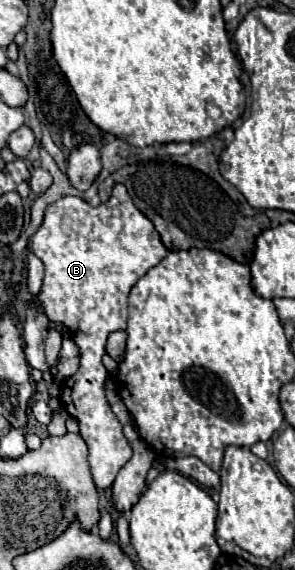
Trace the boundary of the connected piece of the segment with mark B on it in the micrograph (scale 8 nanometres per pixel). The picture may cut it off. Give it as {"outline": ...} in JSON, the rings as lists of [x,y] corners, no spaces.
{"outline":[[[117,184],[113,188],[111,198],[93,208],[85,200],[77,196],[65,196],[51,204],[45,212],[45,220],[41,228],[35,232],[31,240],[31,250],[33,254],[45,264],[45,278],[43,278],[43,288],[39,292],[39,302],[43,304],[49,320],[63,324],[75,344],[81,350],[81,366],[77,374],[73,374],[63,386],[61,386],[61,404],[69,412],[69,416],[79,420],[81,426],[81,438],[89,446],[89,464],[91,464],[91,474],[95,480],[97,490],[107,490],[111,488],[117,472],[123,468],[123,464],[129,462],[131,458],[131,446],[127,438],[123,436],[123,426],[111,412],[107,400],[105,400],[105,382],[109,378],[109,372],[105,370],[101,358],[105,354],[105,344],[107,336],[117,330],[127,328],[127,296],[133,284],[153,266],[157,266],[165,254],[167,248],[161,244],[161,236],[157,236],[157,230],[153,228],[151,220],[143,216],[131,196],[127,194],[127,188],[123,184]]]}

